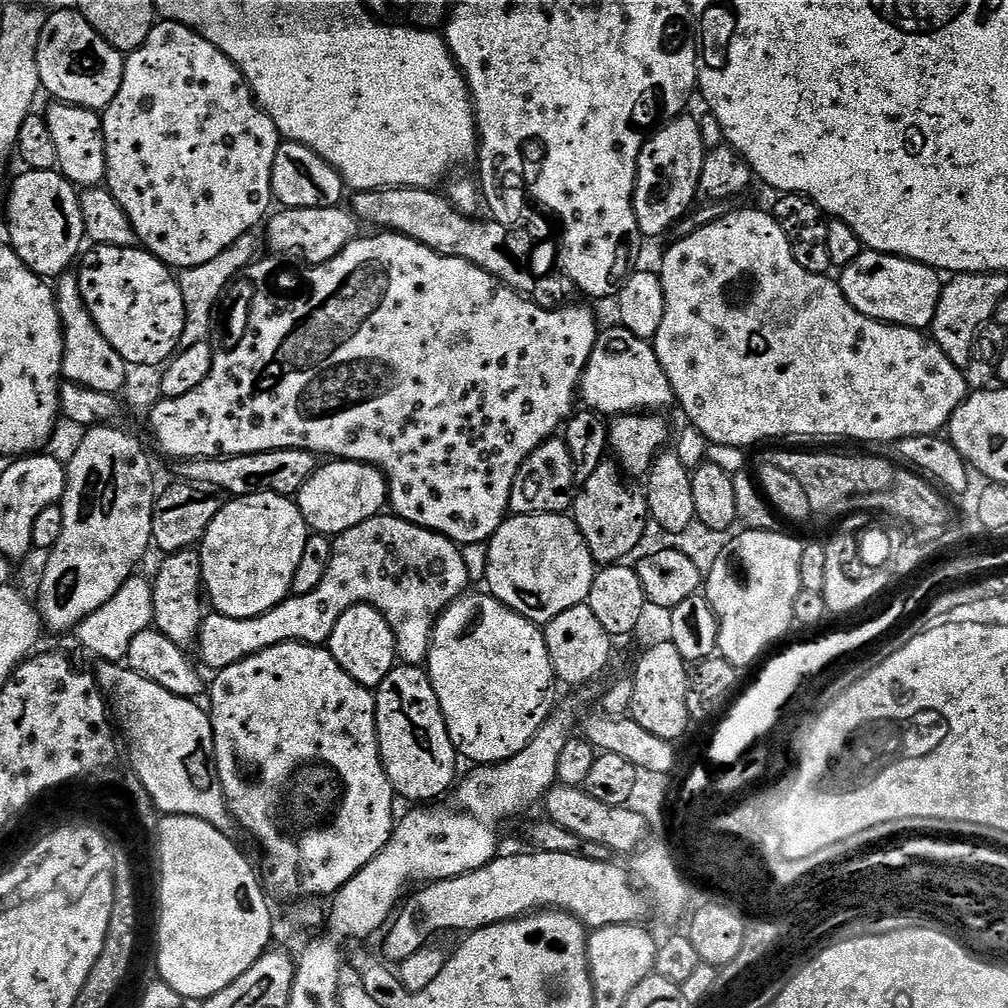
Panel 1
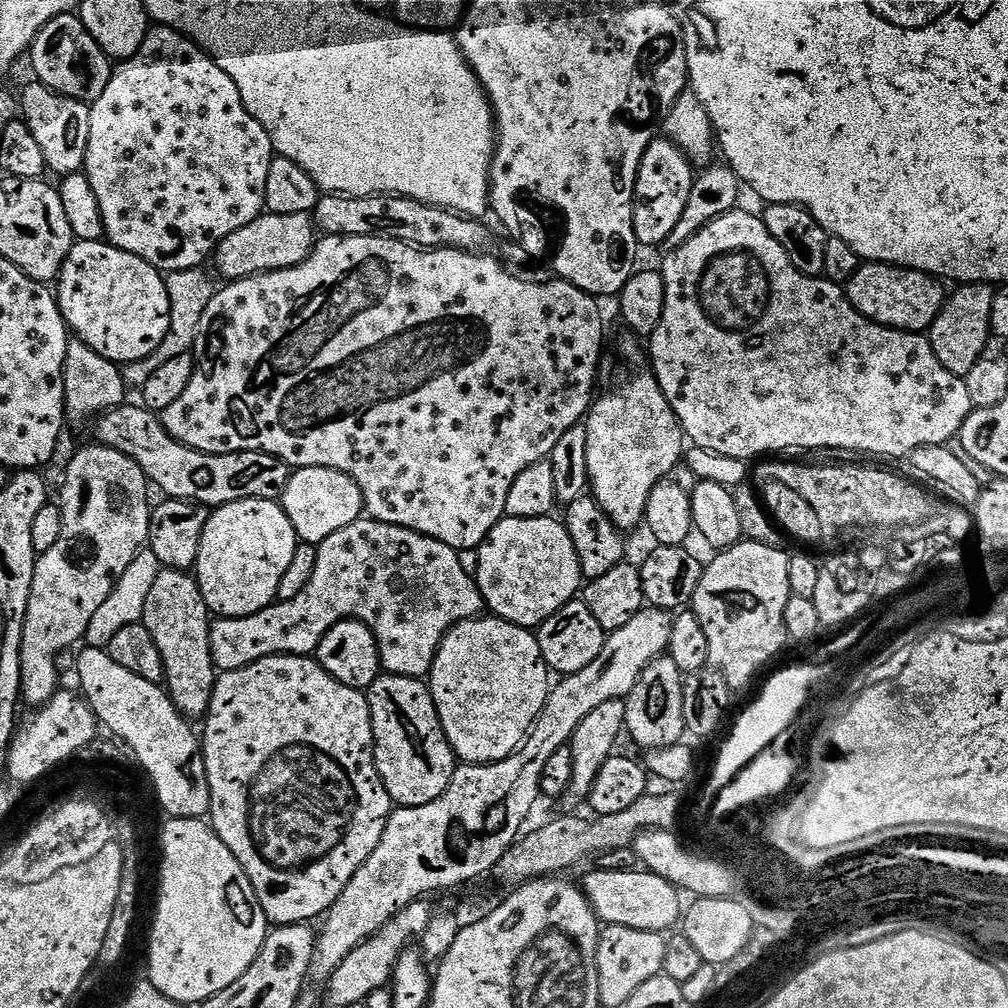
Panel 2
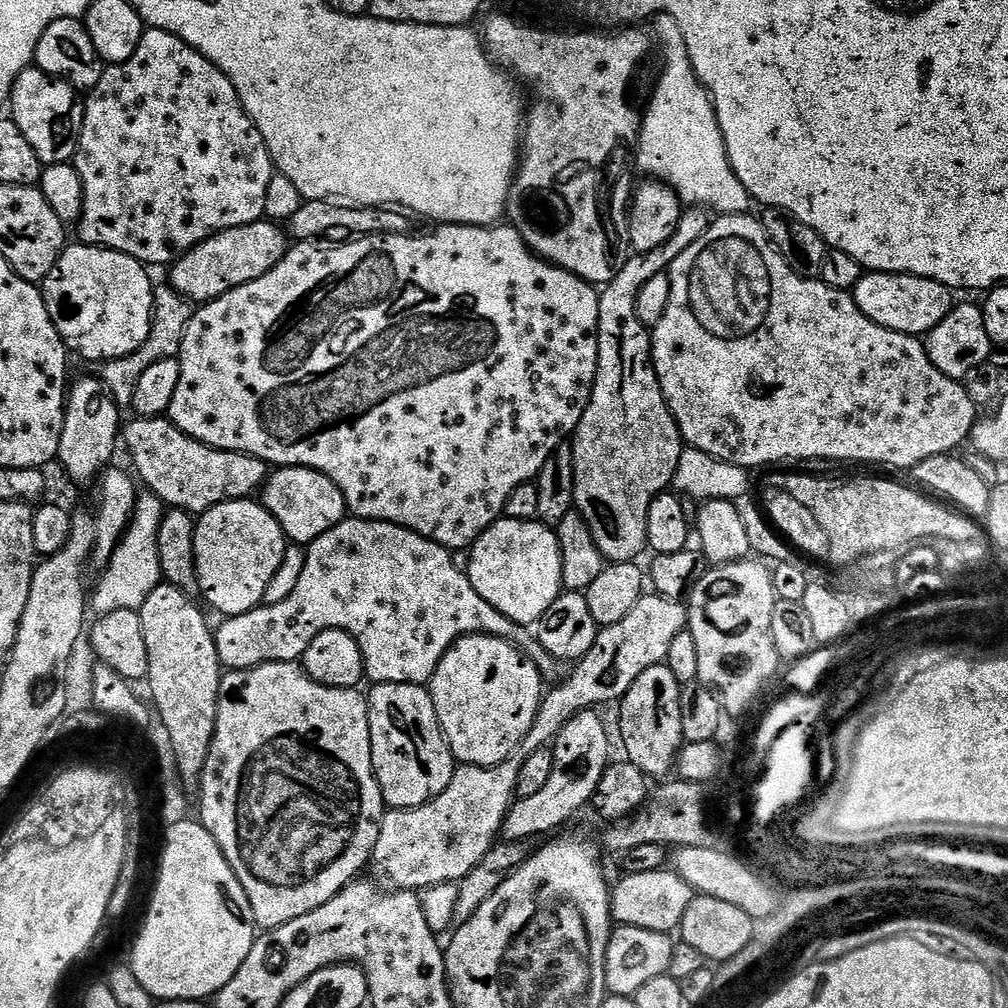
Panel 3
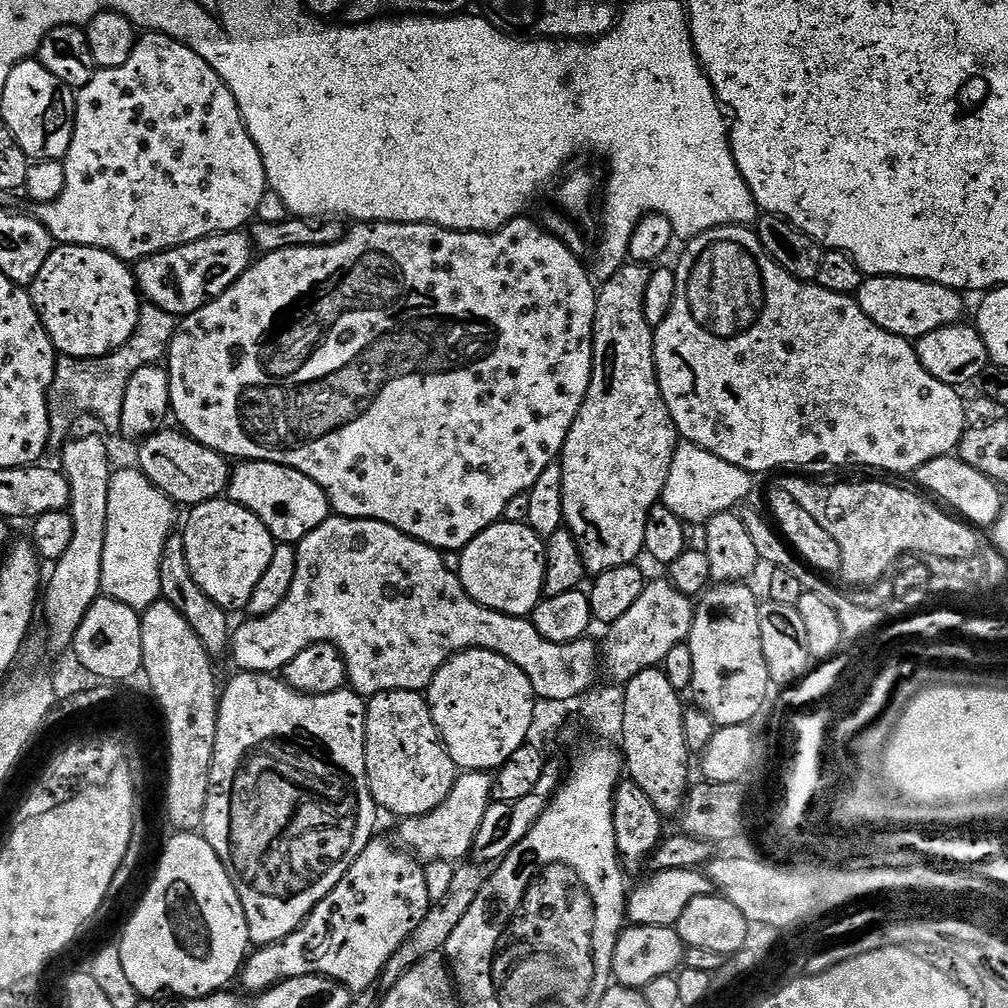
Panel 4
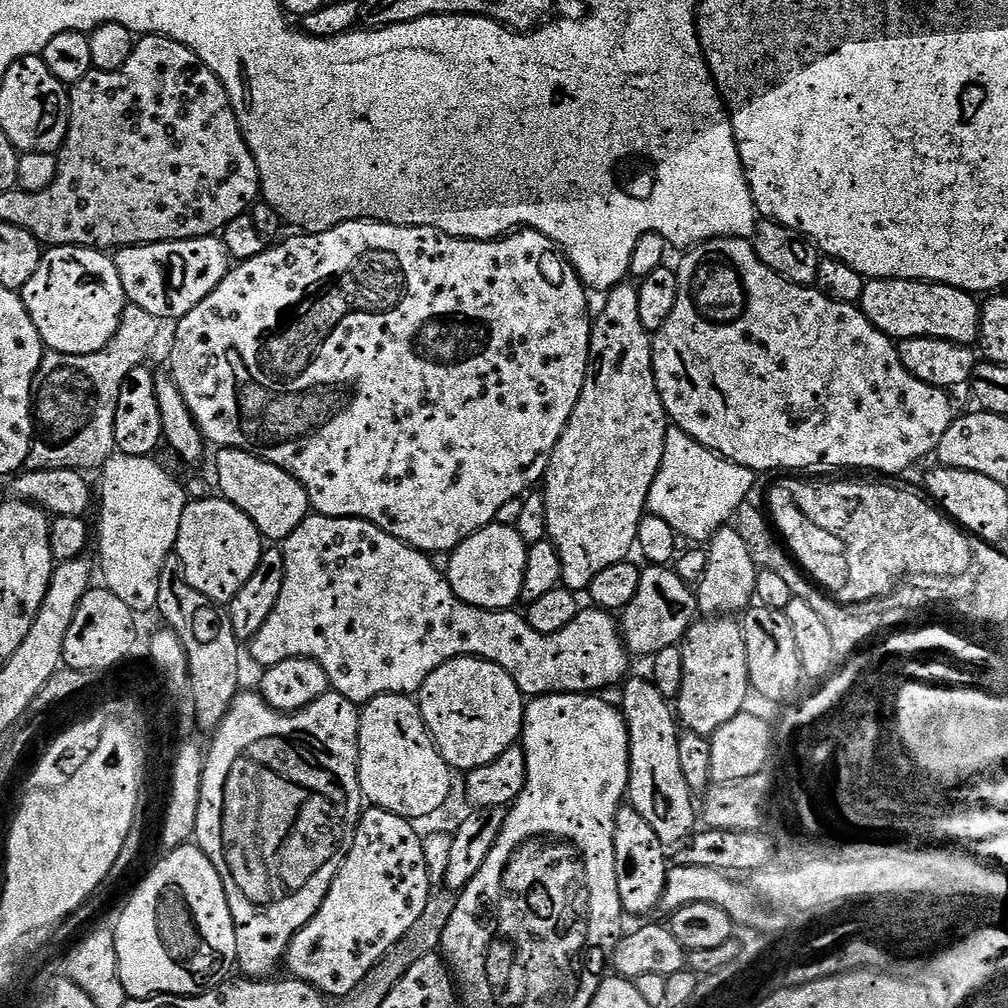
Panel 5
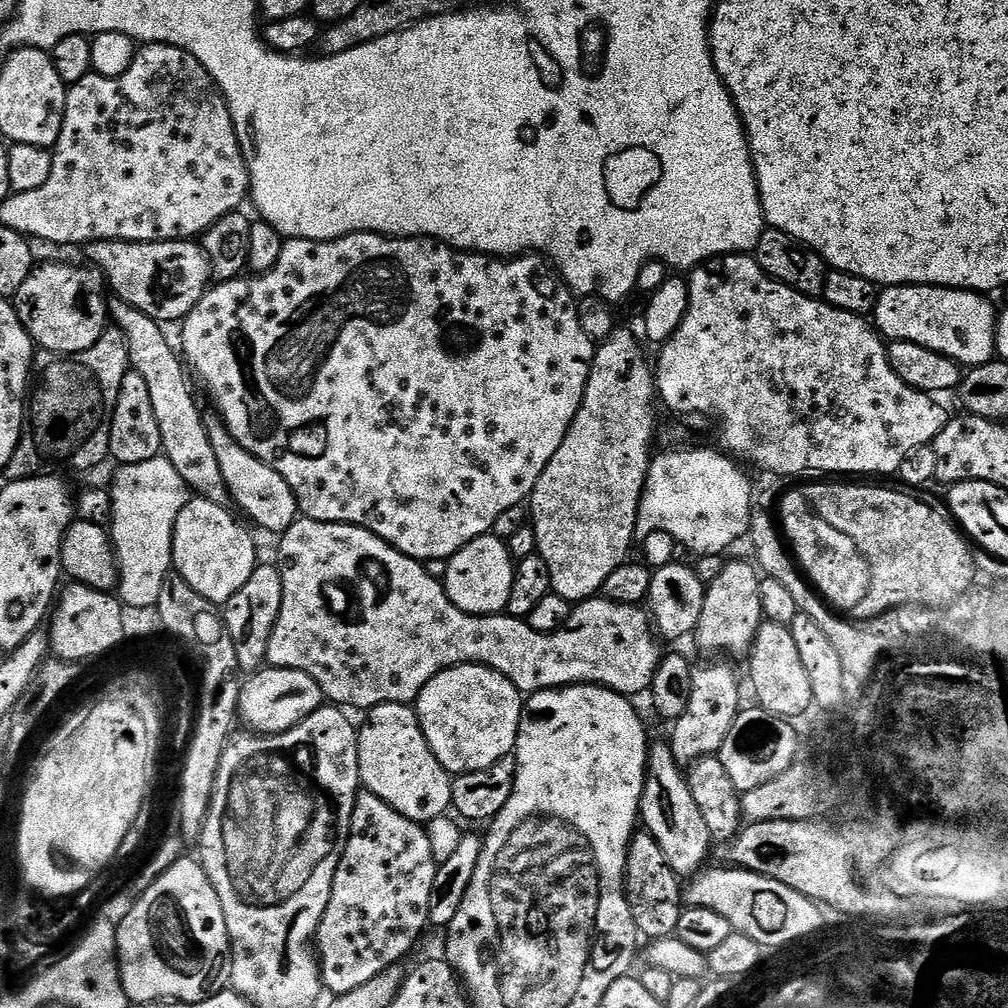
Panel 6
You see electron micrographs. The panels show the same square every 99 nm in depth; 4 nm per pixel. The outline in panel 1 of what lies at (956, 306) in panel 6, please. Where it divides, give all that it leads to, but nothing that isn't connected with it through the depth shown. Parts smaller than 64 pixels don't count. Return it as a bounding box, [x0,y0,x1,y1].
[838,250,942,330]

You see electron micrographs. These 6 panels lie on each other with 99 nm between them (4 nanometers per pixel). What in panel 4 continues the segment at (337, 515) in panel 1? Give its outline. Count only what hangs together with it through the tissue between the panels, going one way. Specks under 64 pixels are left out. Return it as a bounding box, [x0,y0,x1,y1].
[227,460,332,545]

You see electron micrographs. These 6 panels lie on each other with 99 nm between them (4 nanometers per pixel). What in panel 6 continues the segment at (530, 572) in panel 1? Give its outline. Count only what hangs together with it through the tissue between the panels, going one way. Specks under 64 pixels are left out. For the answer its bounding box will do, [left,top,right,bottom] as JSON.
[442,534,516,616]

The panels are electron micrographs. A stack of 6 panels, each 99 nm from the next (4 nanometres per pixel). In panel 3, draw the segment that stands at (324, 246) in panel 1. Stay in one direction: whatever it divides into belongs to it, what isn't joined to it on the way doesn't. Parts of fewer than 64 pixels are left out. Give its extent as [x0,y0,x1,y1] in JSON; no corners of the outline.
[170,218,289,305]

